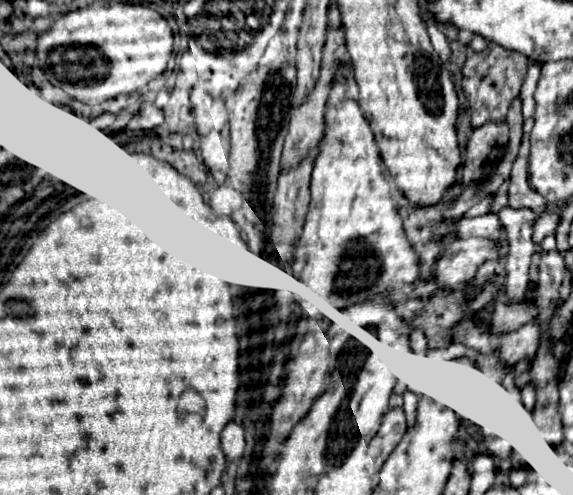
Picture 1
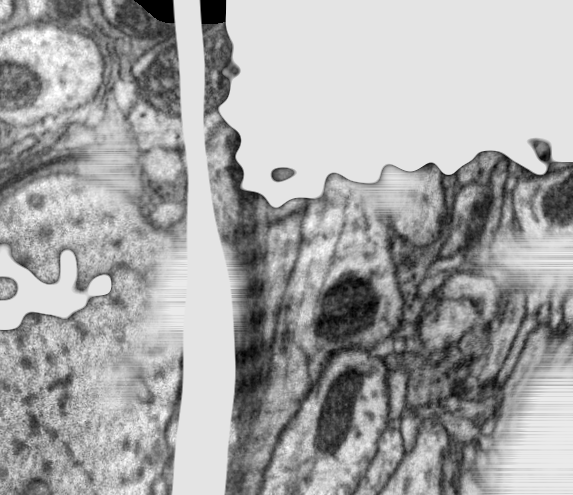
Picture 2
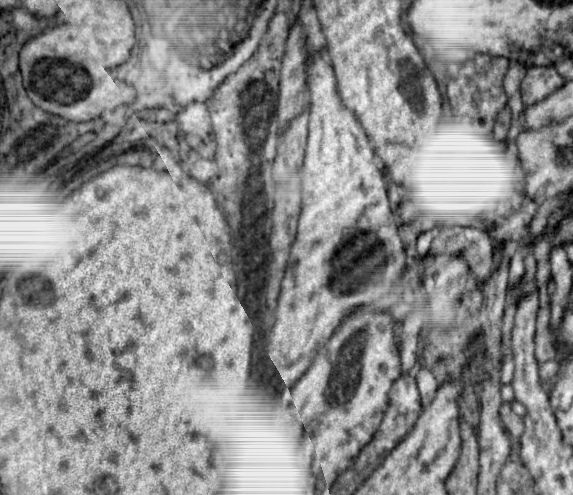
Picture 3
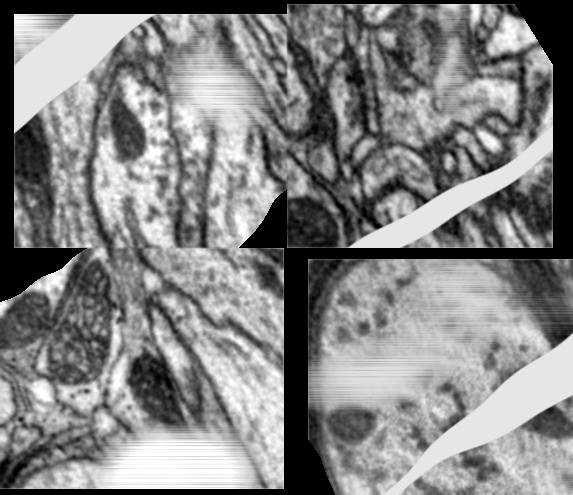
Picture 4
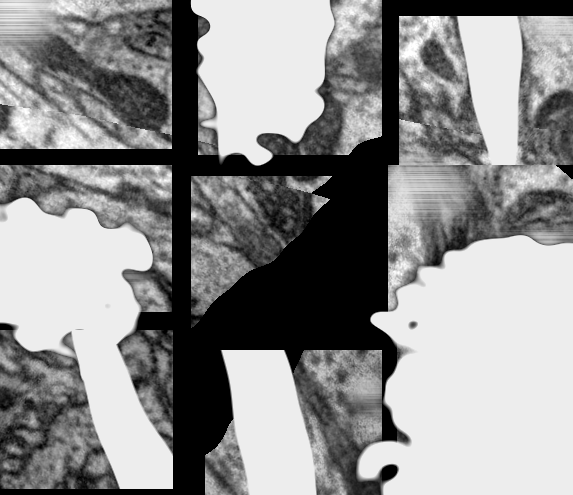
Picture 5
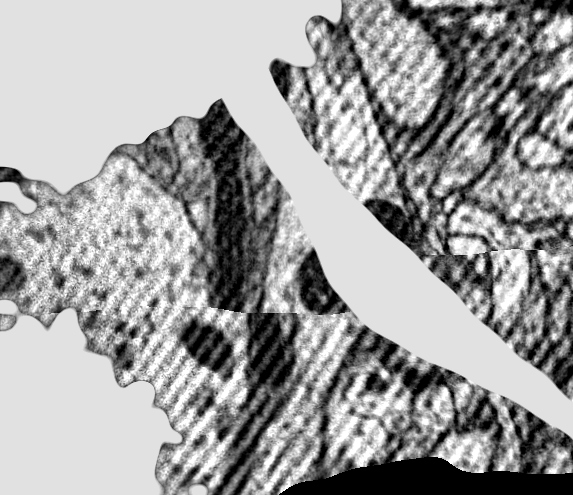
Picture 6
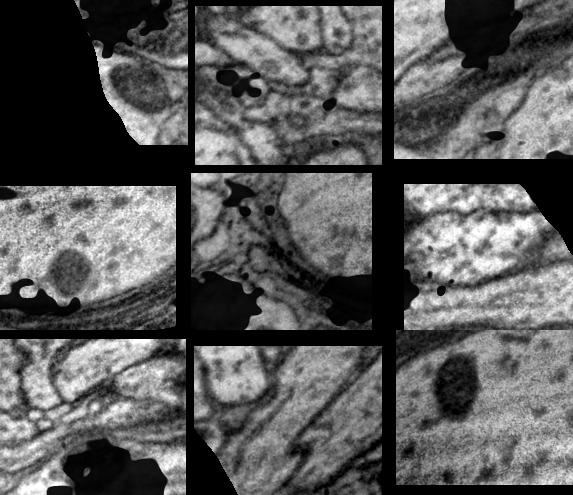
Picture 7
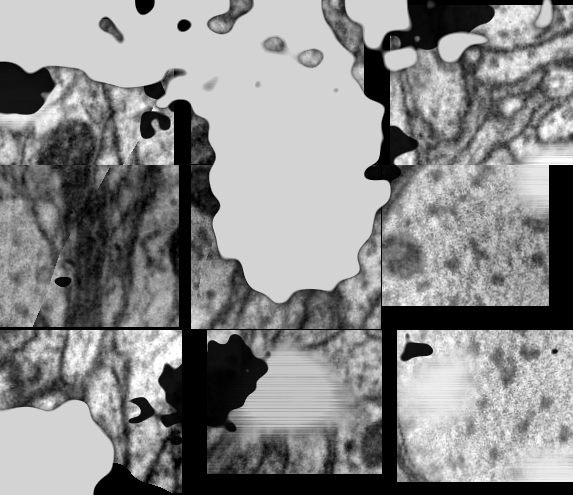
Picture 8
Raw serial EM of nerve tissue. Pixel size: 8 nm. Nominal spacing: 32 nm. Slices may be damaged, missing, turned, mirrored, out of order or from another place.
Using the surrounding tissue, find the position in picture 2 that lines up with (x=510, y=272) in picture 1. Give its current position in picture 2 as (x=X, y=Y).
(x=495, y=340)

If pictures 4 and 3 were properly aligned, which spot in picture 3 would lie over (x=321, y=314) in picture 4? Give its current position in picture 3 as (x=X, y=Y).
(x=68, y=193)

